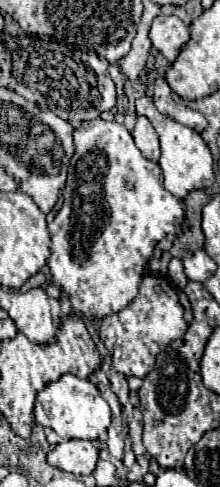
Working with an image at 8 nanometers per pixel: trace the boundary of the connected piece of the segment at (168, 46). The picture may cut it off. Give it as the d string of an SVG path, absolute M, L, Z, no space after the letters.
M157 16L149 30L149 40L169 62L173 62L179 50L189 40L189 28L177 16Z

